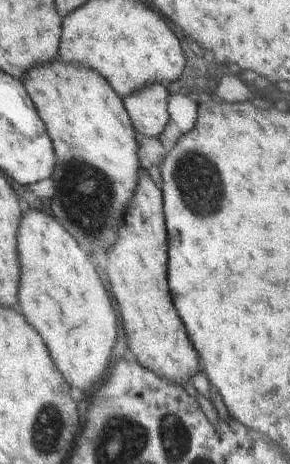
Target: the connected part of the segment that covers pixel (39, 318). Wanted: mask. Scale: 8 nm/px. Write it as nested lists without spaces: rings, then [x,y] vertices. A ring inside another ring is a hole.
[[[35,208],[25,214],[23,234],[19,234],[19,246],[23,246],[21,312],[51,346],[51,356],[67,382],[81,390],[89,388],[91,382],[105,376],[117,338],[117,316],[109,294],[89,256],[57,220]]]

